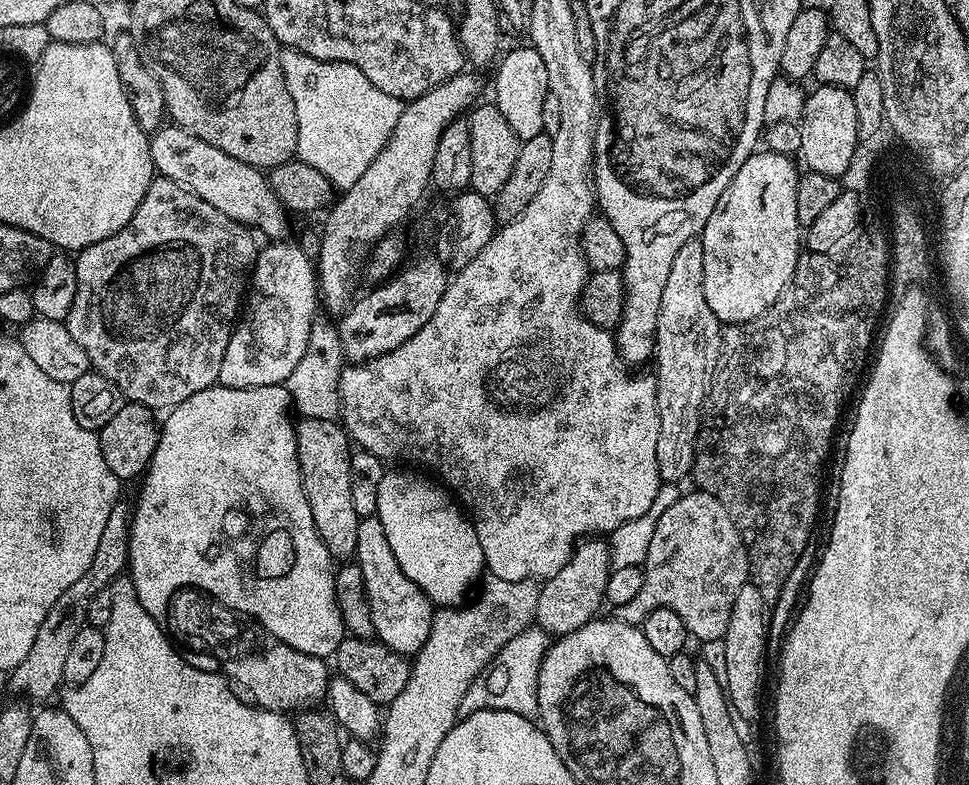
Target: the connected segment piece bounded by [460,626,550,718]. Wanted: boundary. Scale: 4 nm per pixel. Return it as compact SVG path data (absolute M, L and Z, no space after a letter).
M529 626L514 634L514 638L492 657L487 668L470 682L470 690L466 690L466 698L460 703L460 716L469 716L478 710L506 710L529 718L539 717L538 674L549 643L548 633L539 626Z

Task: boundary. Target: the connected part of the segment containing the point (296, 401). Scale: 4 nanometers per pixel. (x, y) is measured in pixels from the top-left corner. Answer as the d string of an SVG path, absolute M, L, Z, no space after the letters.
M316 318L312 321L310 330L310 342L306 346L306 354L298 366L290 374L286 382L286 387L290 398L291 407L300 411L299 415L304 418L318 418L319 420L336 420L340 414L340 375L344 372L346 361L344 351L340 345L340 333L335 323L327 324L322 318Z

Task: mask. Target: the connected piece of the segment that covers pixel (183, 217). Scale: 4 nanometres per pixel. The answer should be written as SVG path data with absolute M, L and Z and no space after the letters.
M163 178L153 179L138 210L134 210L134 218L130 218L130 222L122 226L122 230L102 238L102 242L94 242L94 246L86 246L75 253L76 289L66 321L70 338L74 338L74 342L78 342L82 350L86 350L89 365L106 378L110 378L110 382L114 382L118 390L122 390L125 401L141 404L153 410L177 408L179 404L186 402L186 398L190 398L190 394L198 394L198 390L206 390L219 381L222 358L226 358L226 346L232 337L232 329L236 327L237 319L241 315L242 301L250 284L252 267L256 265L258 243L256 244L255 238L257 239L253 229L234 222L234 218L226 218L222 210L214 210L210 202L198 198L198 194L183 188L178 182Z

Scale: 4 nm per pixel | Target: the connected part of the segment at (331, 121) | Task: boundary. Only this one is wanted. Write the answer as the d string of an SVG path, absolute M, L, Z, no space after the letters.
M281 51L282 70L290 74L292 60L298 62L304 72L316 80L316 118L312 110L312 90L298 78L286 78L290 98L294 98L294 110L298 114L298 146L296 156L305 160L314 170L326 176L333 189L343 190L354 186L366 171L366 166L378 158L382 146L390 138L404 104L390 94L382 94L362 70L353 64L337 60L310 58L301 52Z

